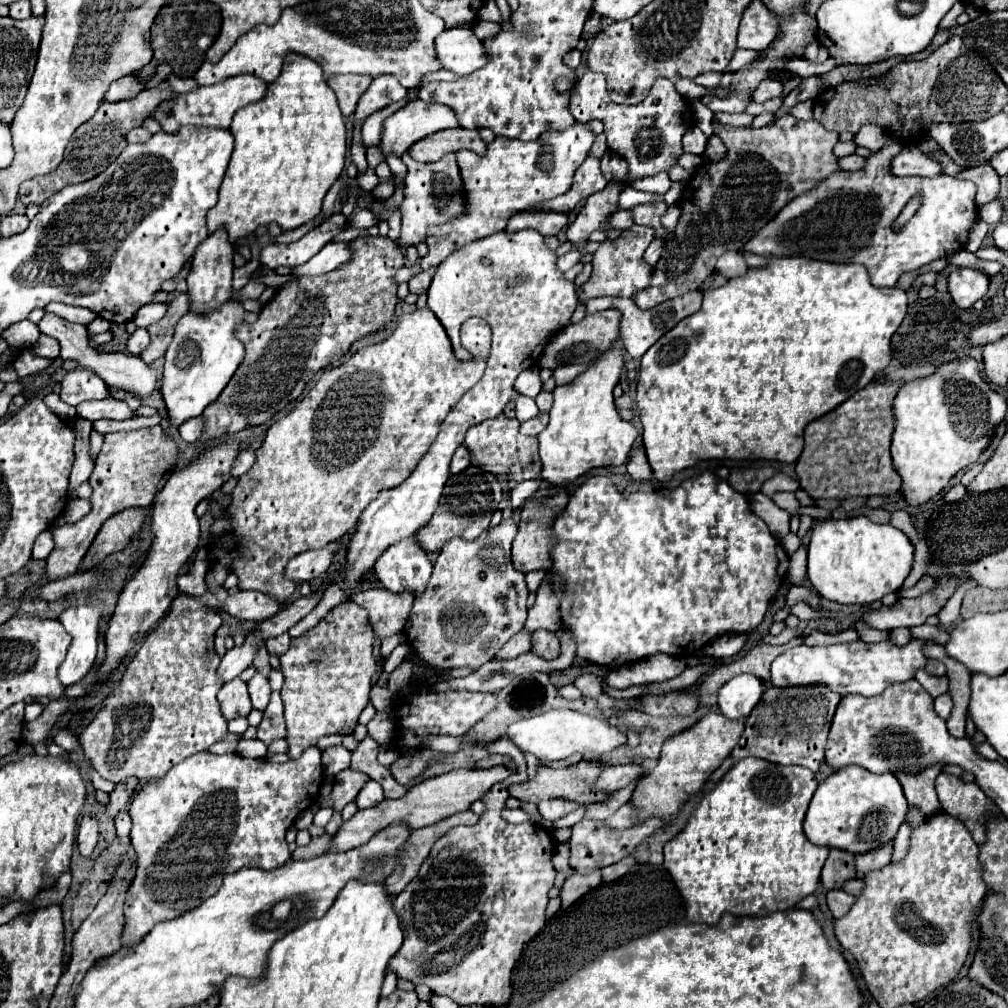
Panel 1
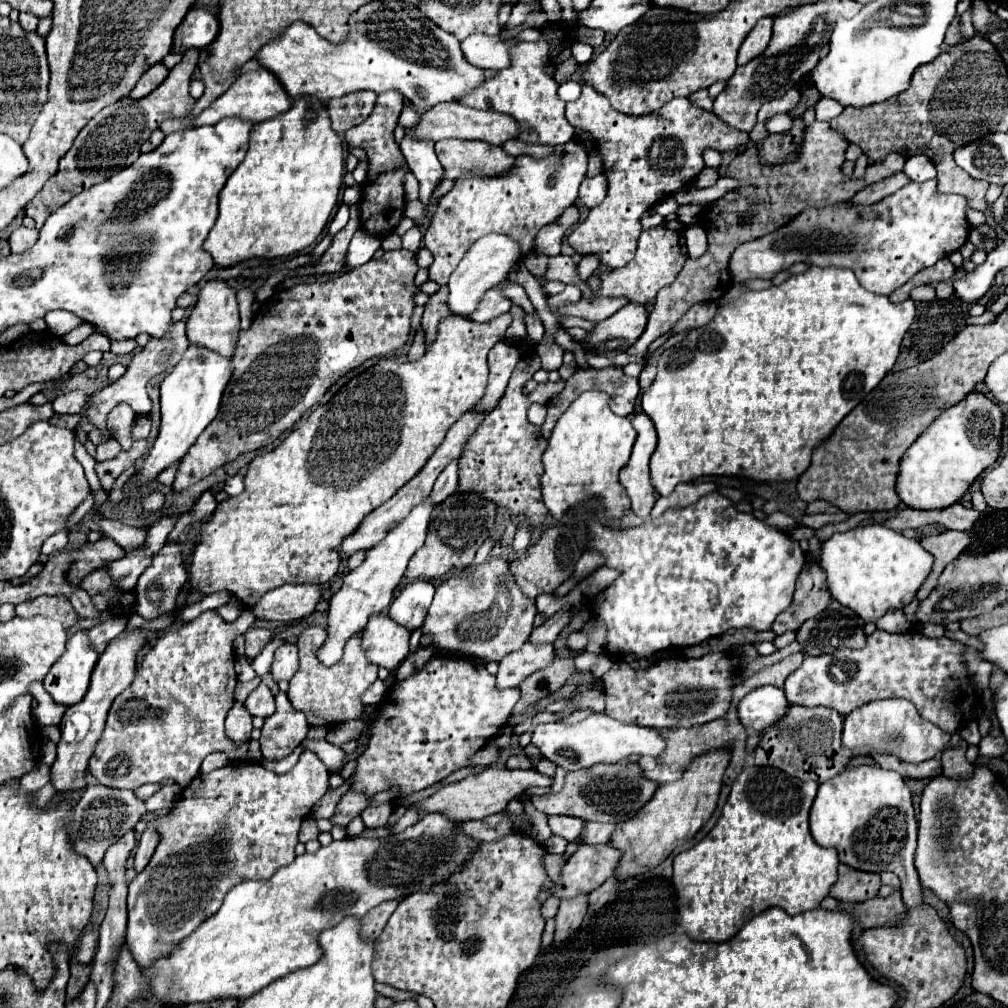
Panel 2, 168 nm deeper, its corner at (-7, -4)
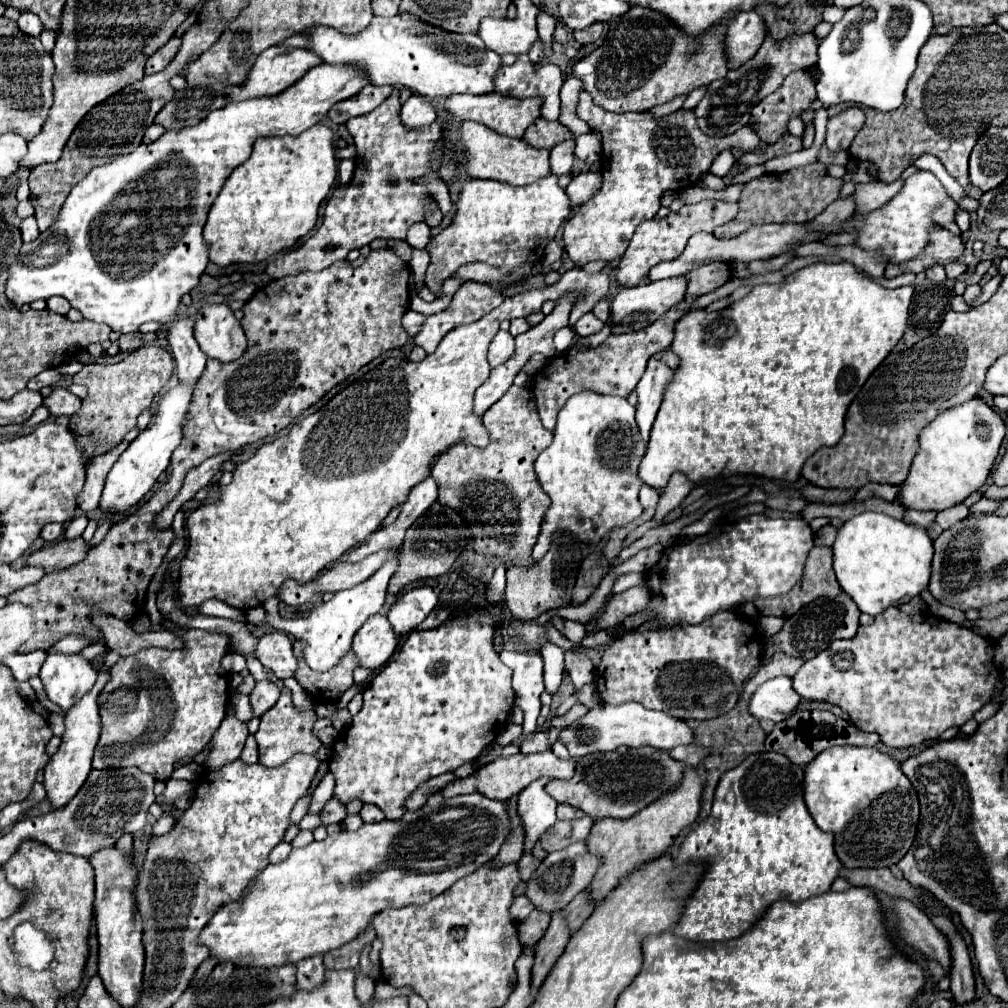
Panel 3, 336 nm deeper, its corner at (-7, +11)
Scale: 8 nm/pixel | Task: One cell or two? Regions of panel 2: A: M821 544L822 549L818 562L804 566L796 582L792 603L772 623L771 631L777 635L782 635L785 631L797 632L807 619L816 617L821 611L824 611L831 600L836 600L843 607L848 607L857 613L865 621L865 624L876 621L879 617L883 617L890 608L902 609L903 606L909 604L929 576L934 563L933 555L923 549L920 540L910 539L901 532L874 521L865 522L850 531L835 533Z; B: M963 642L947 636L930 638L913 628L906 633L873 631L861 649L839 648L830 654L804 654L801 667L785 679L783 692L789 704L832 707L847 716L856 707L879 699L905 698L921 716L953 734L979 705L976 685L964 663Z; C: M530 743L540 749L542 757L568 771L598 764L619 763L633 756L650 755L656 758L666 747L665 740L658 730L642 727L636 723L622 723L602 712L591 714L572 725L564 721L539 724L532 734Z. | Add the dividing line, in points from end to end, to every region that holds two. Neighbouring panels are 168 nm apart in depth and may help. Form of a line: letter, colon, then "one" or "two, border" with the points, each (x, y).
A: two, border (818, 563), (825, 577), (826, 588), (832, 599)
B: one
C: one

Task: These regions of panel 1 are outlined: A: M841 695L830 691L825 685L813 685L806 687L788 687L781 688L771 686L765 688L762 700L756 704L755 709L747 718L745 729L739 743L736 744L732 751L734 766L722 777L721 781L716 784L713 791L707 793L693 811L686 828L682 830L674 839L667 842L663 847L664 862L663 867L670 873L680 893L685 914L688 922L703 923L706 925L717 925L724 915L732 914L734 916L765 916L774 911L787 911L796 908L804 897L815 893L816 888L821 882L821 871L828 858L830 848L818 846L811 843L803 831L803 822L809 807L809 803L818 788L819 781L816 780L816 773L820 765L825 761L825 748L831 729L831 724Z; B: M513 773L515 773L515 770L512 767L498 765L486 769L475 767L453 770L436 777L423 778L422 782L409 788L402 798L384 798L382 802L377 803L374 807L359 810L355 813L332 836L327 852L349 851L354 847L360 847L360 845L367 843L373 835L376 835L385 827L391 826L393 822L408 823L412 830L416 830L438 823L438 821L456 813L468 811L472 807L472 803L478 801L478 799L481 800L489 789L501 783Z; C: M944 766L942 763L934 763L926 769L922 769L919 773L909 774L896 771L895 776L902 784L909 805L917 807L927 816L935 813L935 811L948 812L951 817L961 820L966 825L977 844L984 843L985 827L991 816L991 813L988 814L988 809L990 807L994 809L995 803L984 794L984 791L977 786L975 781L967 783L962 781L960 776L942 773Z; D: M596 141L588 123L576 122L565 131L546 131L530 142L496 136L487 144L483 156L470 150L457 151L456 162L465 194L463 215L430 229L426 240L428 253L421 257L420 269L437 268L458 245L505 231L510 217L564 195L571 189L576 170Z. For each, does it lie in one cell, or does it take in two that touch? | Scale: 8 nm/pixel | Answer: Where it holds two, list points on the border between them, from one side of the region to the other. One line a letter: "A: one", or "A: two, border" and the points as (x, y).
A: two, border (735, 762), (746, 756), (755, 756), (778, 764), (805, 766), (814, 774)
B: one
C: two, border (941, 771), (934, 780), (934, 789), (940, 810)
D: one

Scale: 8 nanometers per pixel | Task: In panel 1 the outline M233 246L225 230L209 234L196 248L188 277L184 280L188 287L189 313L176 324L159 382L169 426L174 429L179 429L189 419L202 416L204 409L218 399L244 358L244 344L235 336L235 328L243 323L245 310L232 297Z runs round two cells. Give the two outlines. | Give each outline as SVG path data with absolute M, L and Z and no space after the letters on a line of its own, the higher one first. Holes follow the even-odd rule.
M219 230L209 234L205 241L196 248L195 256L191 259L191 267L186 280L189 295L189 312L212 312L217 308L233 301L233 271L232 257L235 252L233 244L230 244L228 234L225 230Z
M233 300L212 312L189 312L176 324L175 333L165 353L164 371L160 374L159 391L162 394L170 427L179 429L189 419L202 416L204 409L222 393L228 381L232 379L236 369L244 358L244 344L236 339L235 328L243 323L245 310L238 300Z

